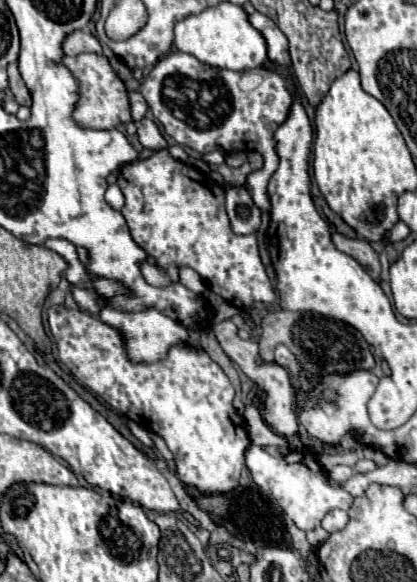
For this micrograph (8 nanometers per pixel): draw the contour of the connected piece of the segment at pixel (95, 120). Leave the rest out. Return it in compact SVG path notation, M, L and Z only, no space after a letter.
M80 53L76 57L62 57L62 65L70 69L74 79L78 81L78 103L72 111L72 119L84 127L84 129L98 129L98 131L110 131L120 123L130 123L130 101L128 101L128 89L124 81L118 77L118 73L112 69L106 55L96 53Z

